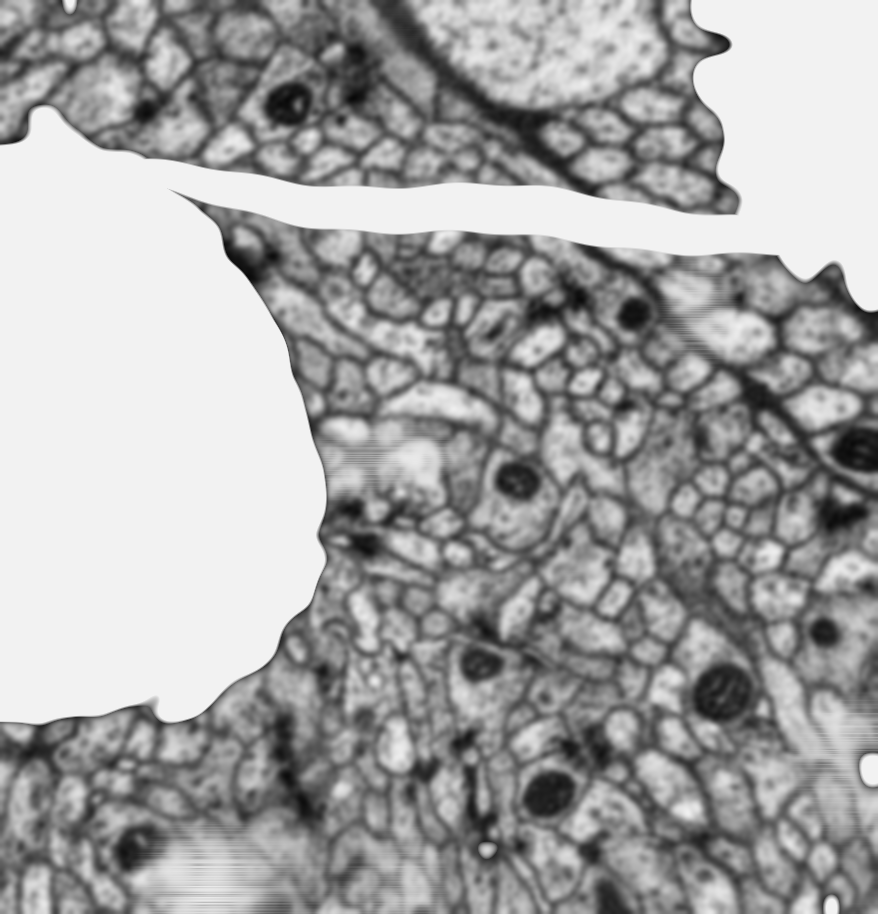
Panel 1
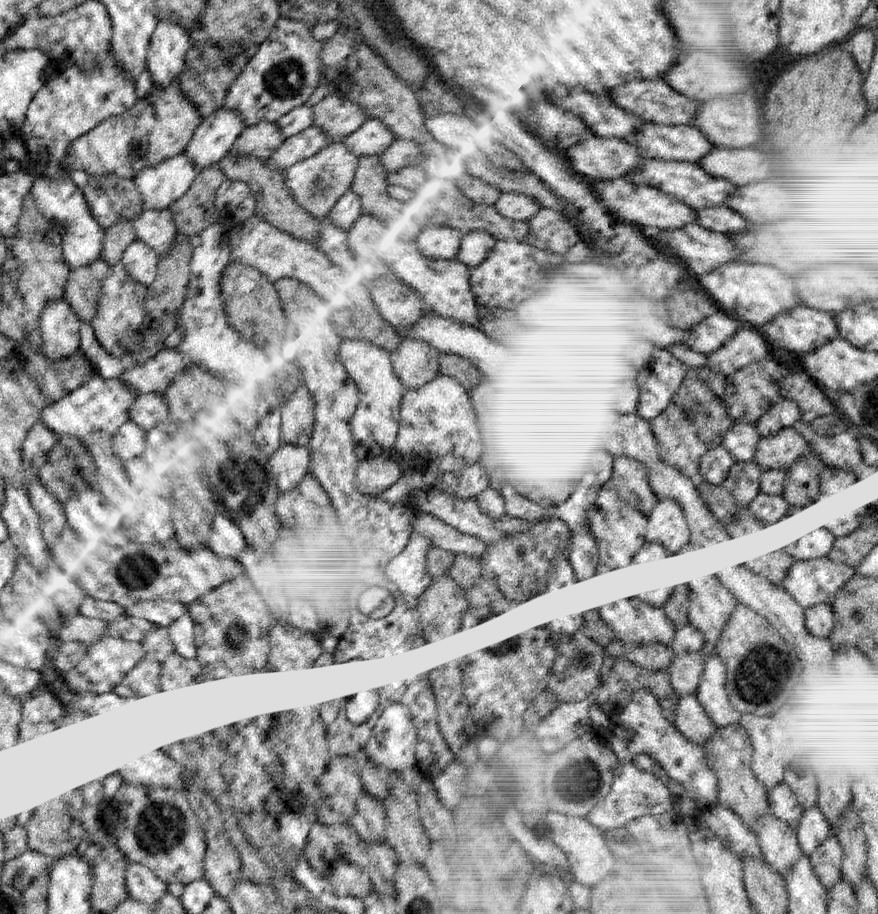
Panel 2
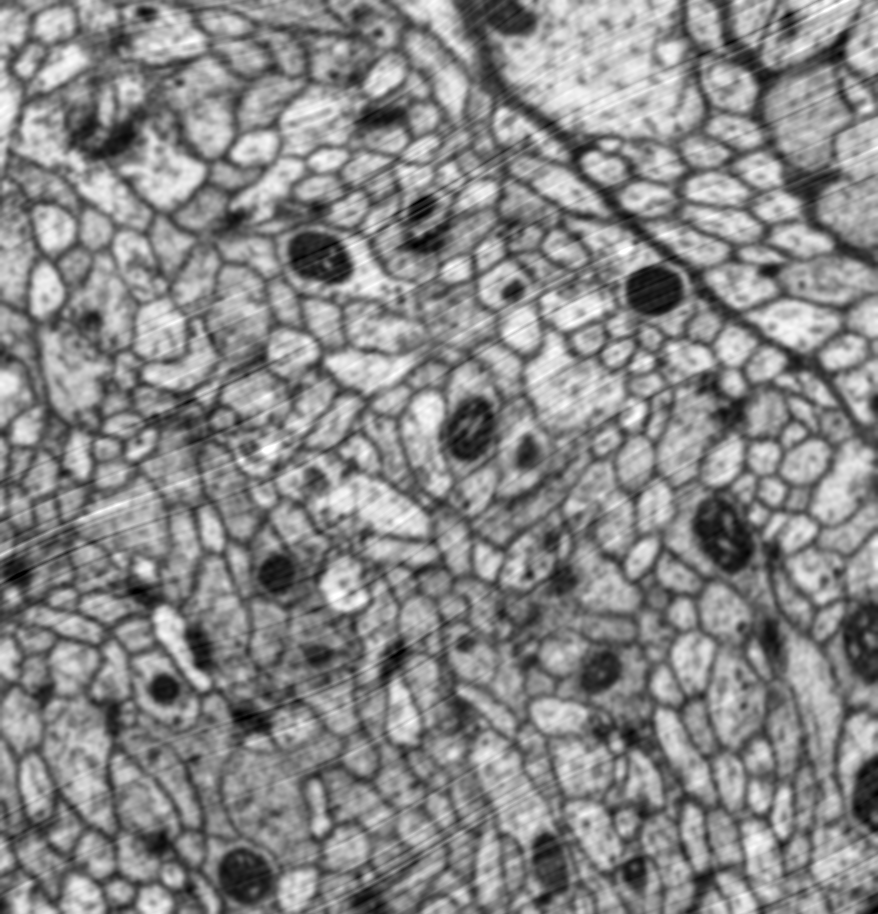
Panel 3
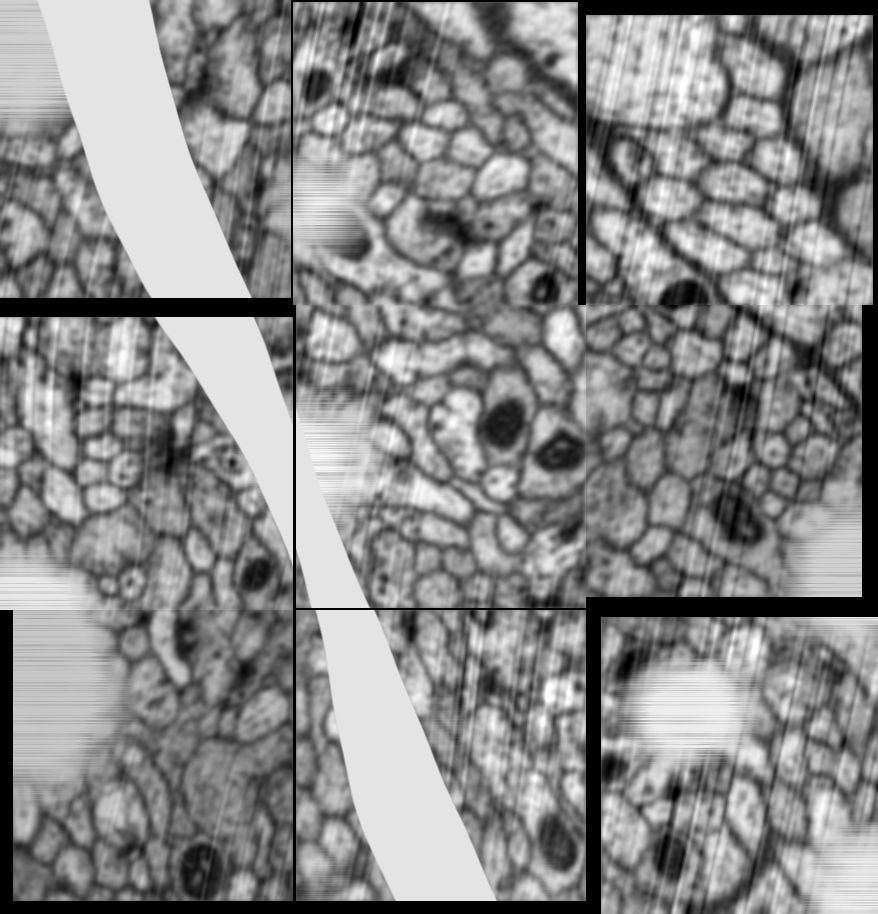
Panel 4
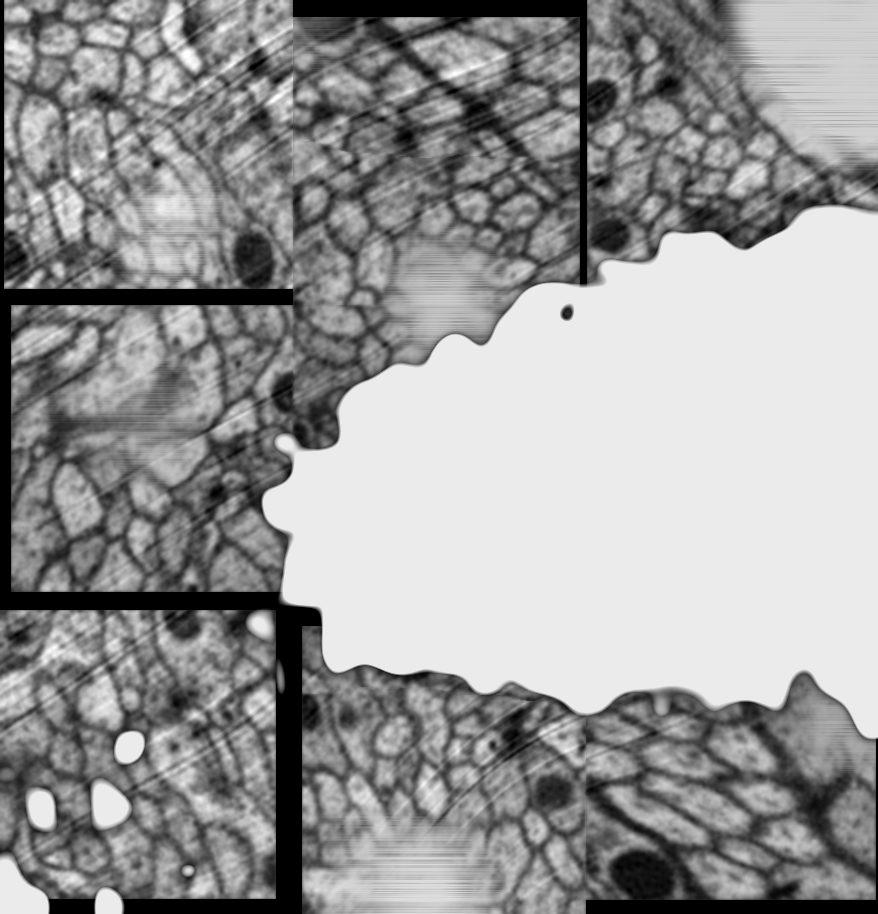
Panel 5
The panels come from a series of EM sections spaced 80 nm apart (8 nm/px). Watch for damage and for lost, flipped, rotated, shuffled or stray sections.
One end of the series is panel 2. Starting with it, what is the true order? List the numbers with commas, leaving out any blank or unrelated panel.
2, 1, 5, 4, 3

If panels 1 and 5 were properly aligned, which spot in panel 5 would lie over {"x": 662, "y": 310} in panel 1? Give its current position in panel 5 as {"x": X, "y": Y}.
{"x": 680, "y": 881}

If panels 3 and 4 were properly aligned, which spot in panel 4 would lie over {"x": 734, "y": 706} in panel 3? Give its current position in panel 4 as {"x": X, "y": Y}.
{"x": 787, "y": 677}

